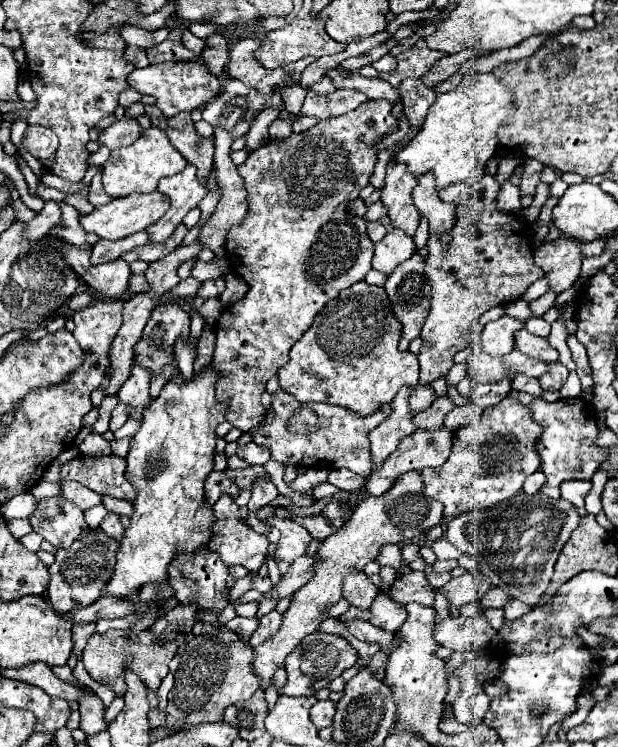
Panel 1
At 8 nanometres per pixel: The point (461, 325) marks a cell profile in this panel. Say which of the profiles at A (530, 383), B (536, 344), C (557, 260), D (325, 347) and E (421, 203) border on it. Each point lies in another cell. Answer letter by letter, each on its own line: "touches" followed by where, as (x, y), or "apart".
A: apart
B: apart
C: touches (537, 264)
D: touches (419, 372)
E: touches (449, 232)

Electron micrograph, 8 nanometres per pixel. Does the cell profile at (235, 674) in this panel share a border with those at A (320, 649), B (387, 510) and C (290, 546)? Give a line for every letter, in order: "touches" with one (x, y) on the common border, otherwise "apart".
A: apart
B: touches (254, 669)
C: apart

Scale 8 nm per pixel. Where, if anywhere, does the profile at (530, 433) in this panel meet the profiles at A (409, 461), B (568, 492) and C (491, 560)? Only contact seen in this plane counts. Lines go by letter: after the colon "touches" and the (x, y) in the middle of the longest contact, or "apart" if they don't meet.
A: touches (446, 459)
B: apart
C: touches (486, 507)

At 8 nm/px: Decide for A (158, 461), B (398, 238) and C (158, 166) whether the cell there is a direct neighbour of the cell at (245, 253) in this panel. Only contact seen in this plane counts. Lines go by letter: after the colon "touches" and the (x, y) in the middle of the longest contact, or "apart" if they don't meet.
A: touches (214, 391)
B: touches (372, 255)
C: apart

